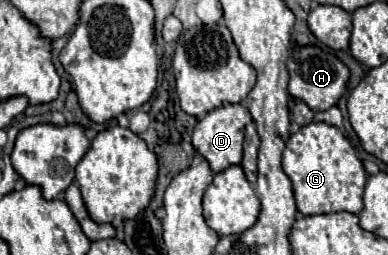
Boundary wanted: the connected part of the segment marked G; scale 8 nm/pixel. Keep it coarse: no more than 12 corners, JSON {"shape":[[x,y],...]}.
{"shape":[[322,121],[286,143],[302,215],[362,211],[366,171]]}

